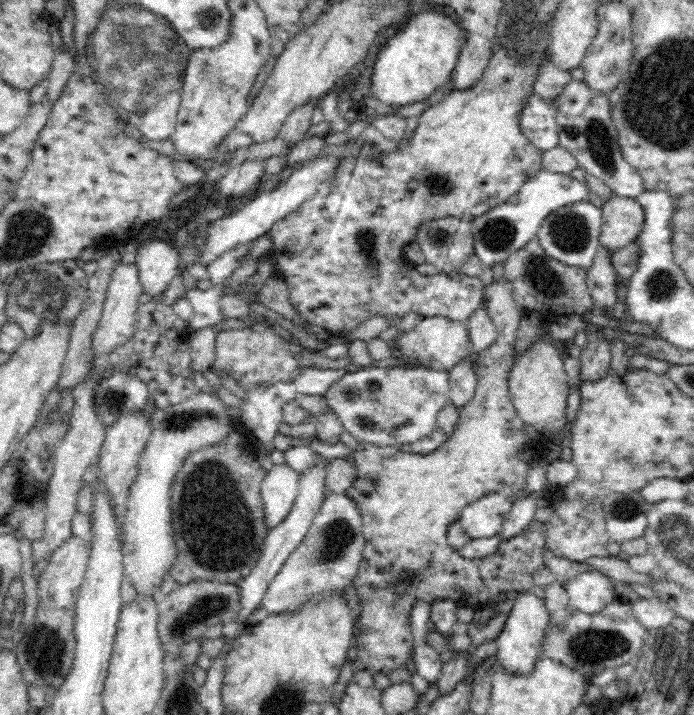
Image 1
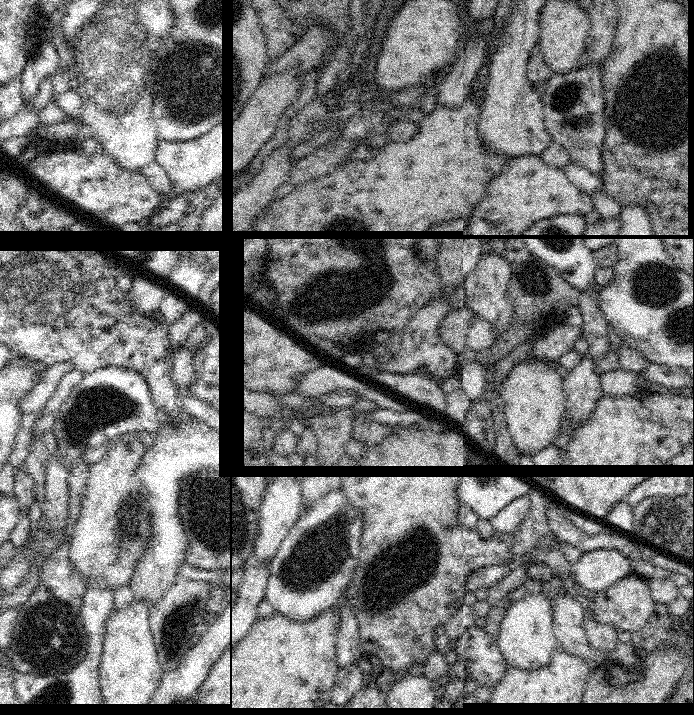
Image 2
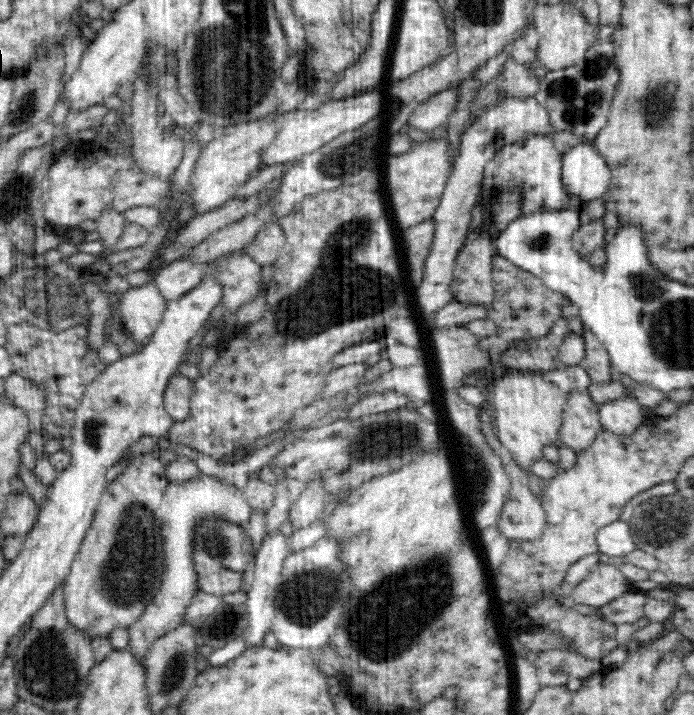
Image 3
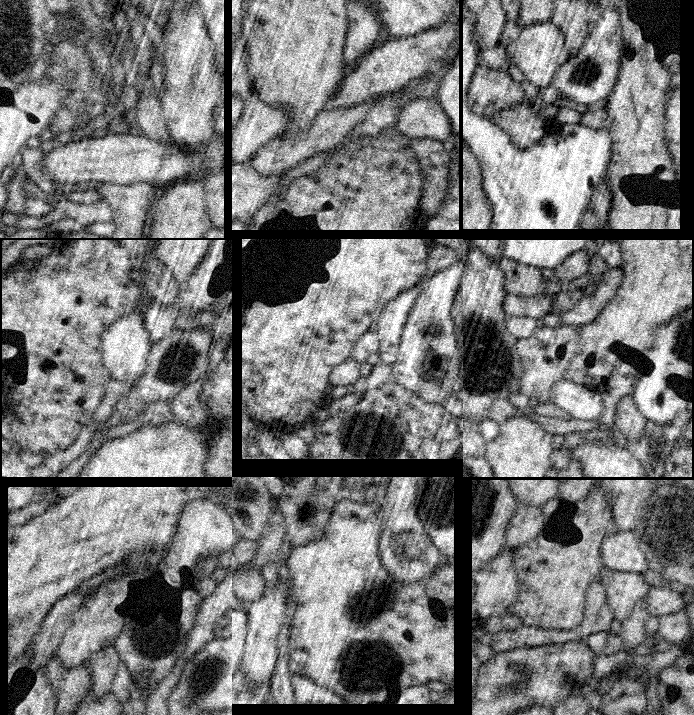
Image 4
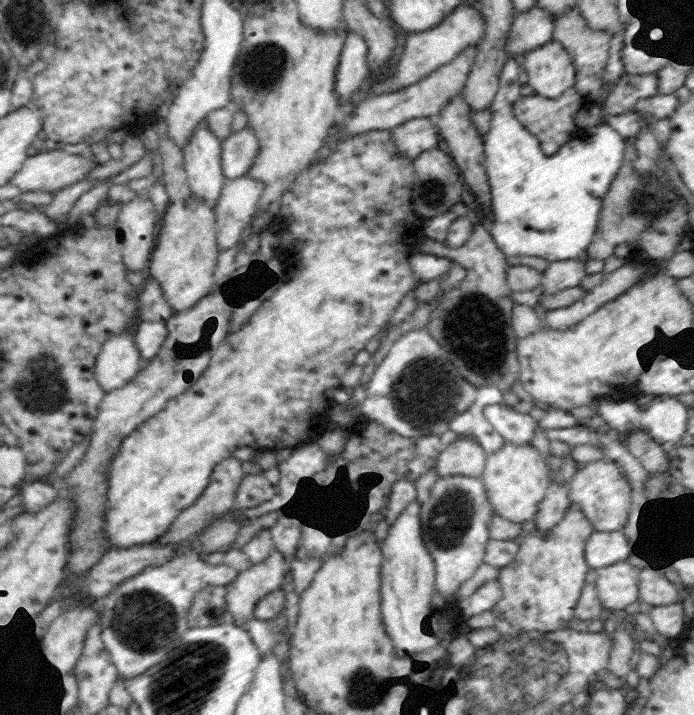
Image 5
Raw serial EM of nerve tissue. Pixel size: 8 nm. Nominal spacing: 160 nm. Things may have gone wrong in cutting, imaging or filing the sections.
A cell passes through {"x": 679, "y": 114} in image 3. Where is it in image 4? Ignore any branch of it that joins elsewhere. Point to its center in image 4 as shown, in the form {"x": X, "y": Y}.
{"x": 650, "y": 219}

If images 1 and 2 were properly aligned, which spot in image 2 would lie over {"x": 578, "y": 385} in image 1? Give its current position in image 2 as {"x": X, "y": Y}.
{"x": 570, "y": 383}

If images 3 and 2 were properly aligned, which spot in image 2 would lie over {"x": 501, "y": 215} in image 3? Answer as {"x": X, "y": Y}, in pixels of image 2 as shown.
{"x": 510, "y": 214}

